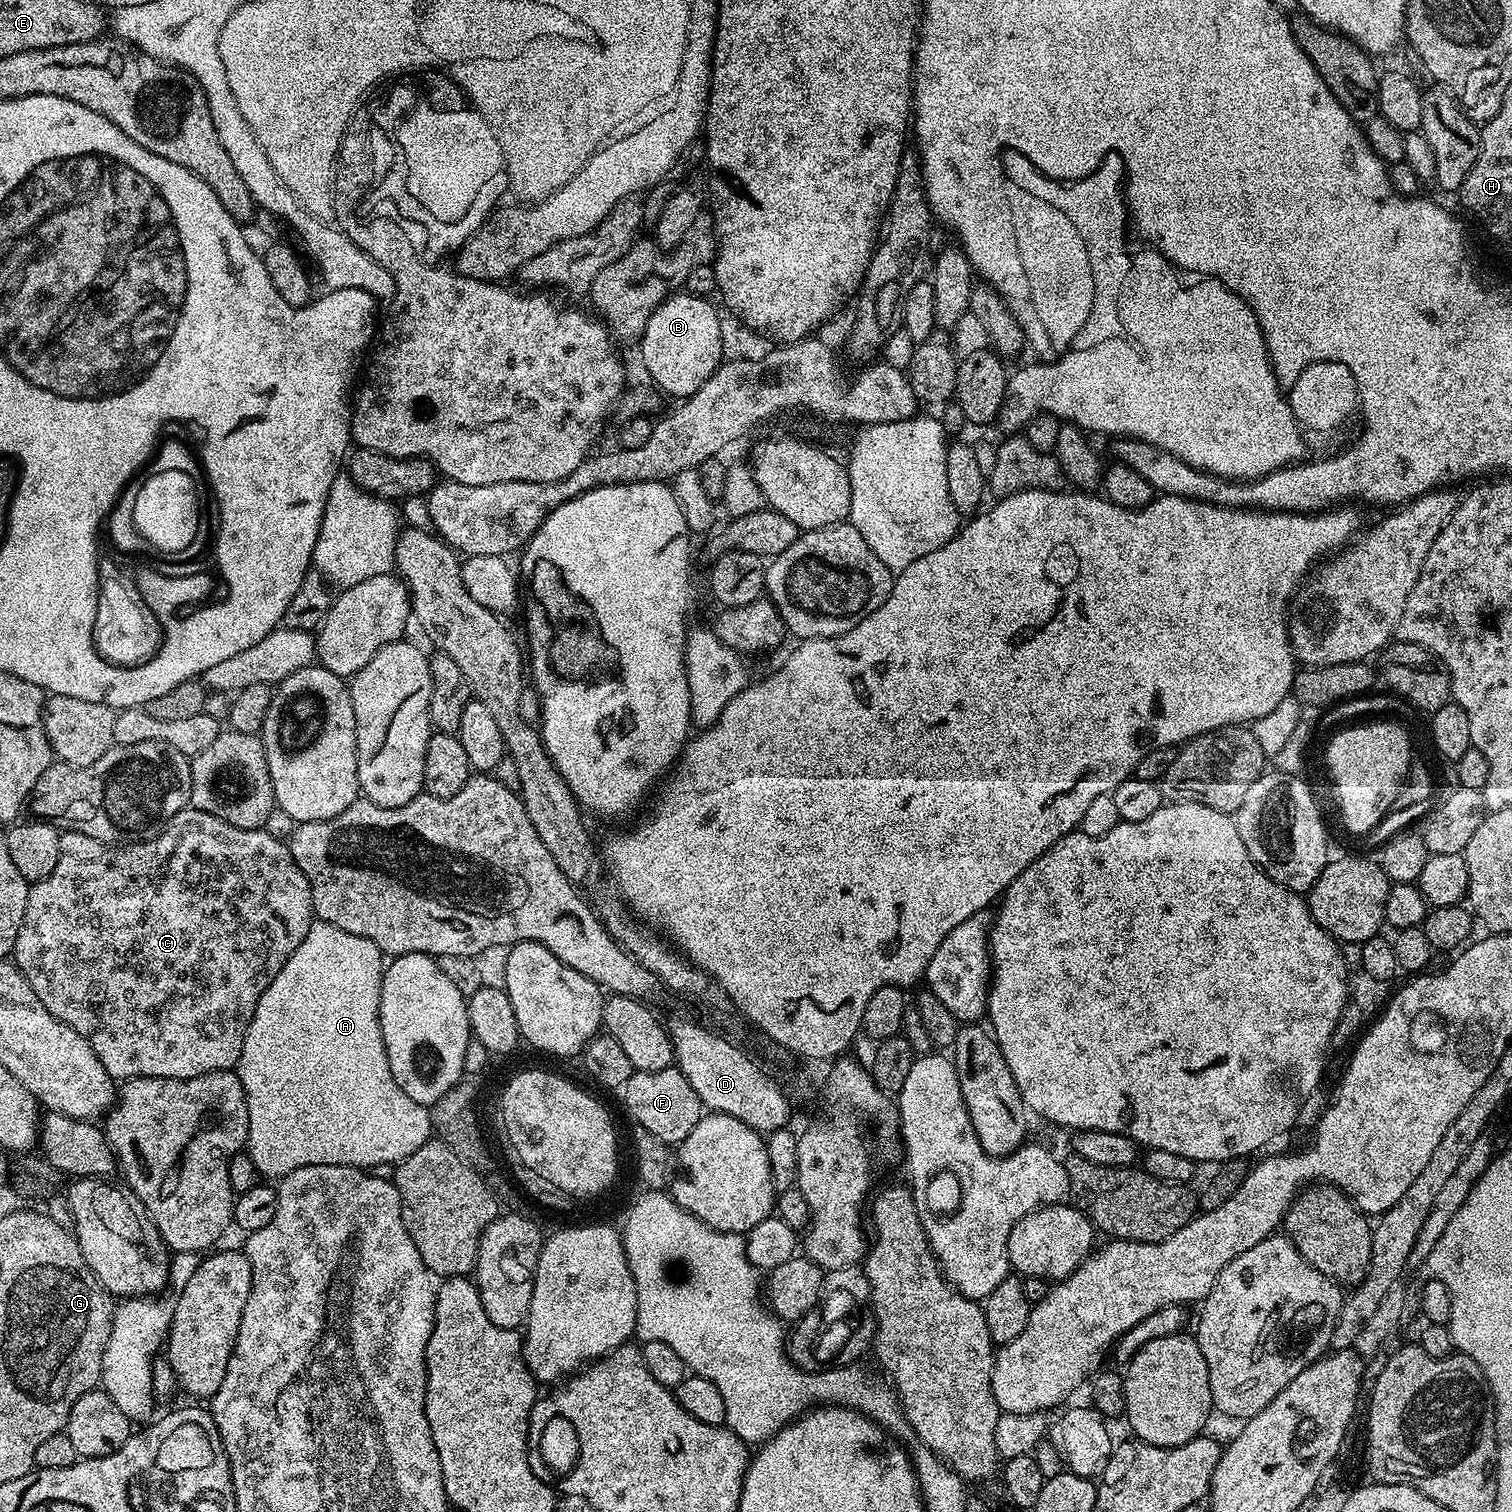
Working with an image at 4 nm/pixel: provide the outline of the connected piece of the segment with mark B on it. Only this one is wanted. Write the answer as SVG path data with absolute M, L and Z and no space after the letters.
M687 290L677 291L669 295L650 314L646 322L646 330L640 335L640 360L648 371L648 376L657 384L661 393L675 398L693 396L714 374L725 359L722 346L721 313L716 312L711 299L694 296Z

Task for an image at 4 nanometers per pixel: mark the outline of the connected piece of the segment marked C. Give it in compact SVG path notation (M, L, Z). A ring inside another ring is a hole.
M189 806L183 808L178 814L174 814L174 818L170 823L153 840L139 840L137 844L100 844L86 834L64 832L60 837L60 853L58 854L58 863L55 864L54 870L50 870L50 874L46 878L35 881L28 889L26 914L22 918L22 926L18 930L14 963L26 978L26 982L30 982L34 994L38 994L38 1002L42 1002L42 1006L46 1006L46 1010L50 1014L54 1014L54 1018L66 1022L66 1026L78 1030L78 1034L82 1034L82 1038L86 1038L86 1042L90 1042L94 1054L98 1054L98 1062L102 1062L102 1066L106 1066L106 1074L110 1074L113 1080L123 1082L133 1080L139 1076L189 1080L190 1078L198 1078L202 1074L226 1072L235 1069L237 1062L240 1061L242 1042L246 1038L246 1030L254 1018L257 1002L262 998L266 986L270 986L270 982L274 982L278 970L282 970L282 966L286 966L290 954L294 954L294 950L298 950L298 946L302 946L302 938L306 938L313 919L310 882L306 878L306 874L302 874L302 870L298 870L298 862L294 862L292 851L288 849L287 843L283 839L280 841L278 837L271 836L268 830L264 828L230 826L230 822L222 822L222 818L214 818L214 814L206 814L202 810Z

